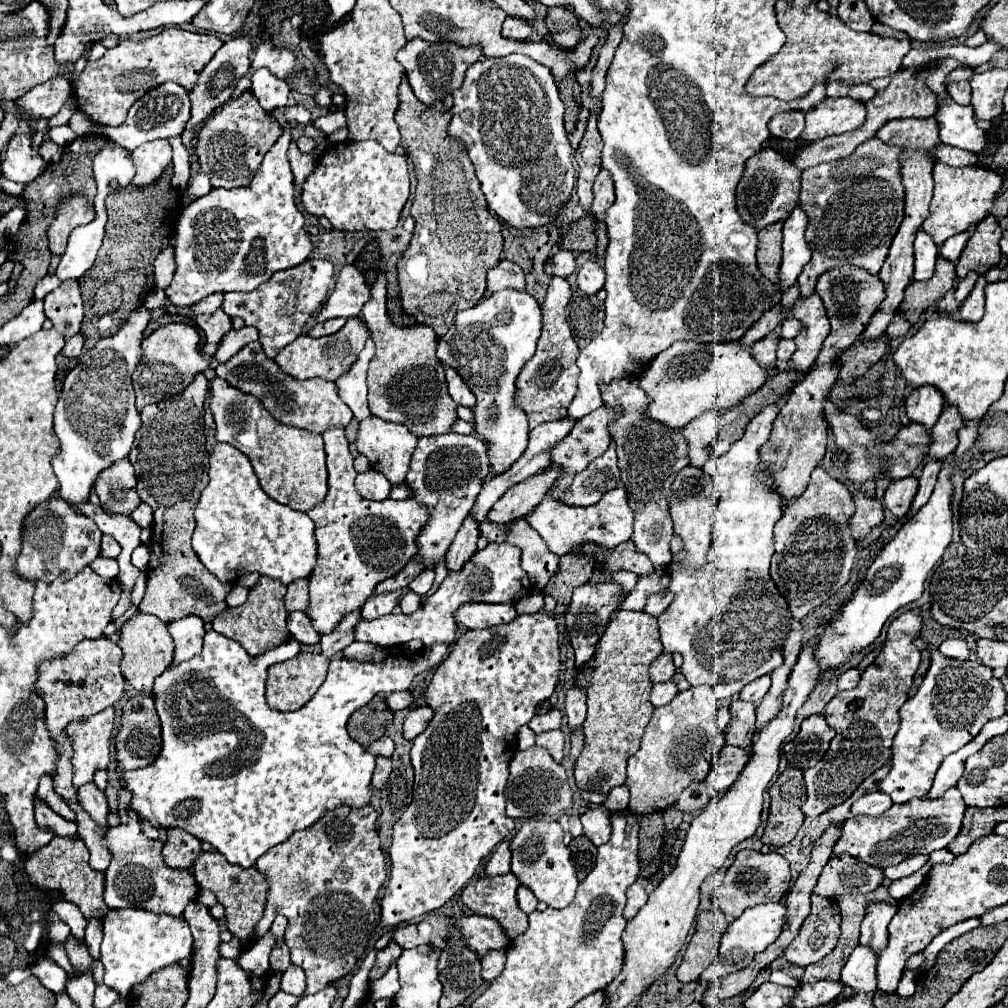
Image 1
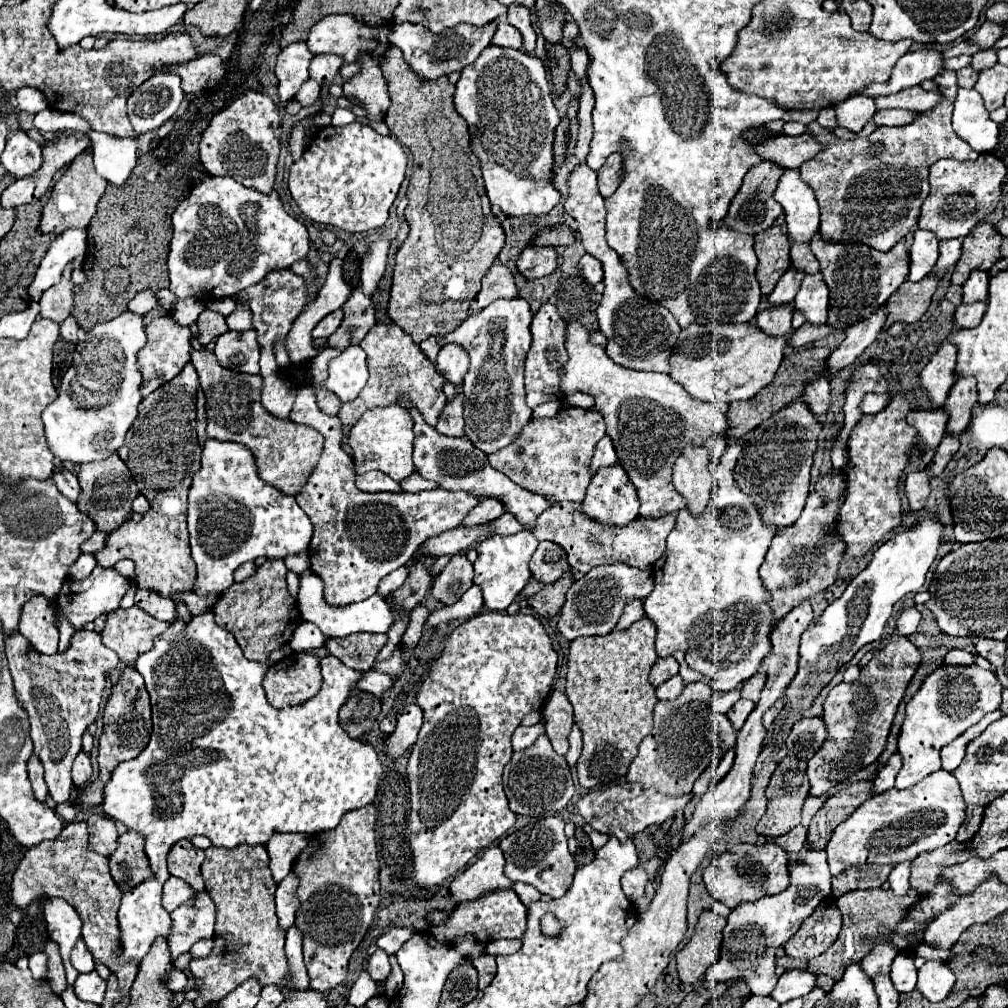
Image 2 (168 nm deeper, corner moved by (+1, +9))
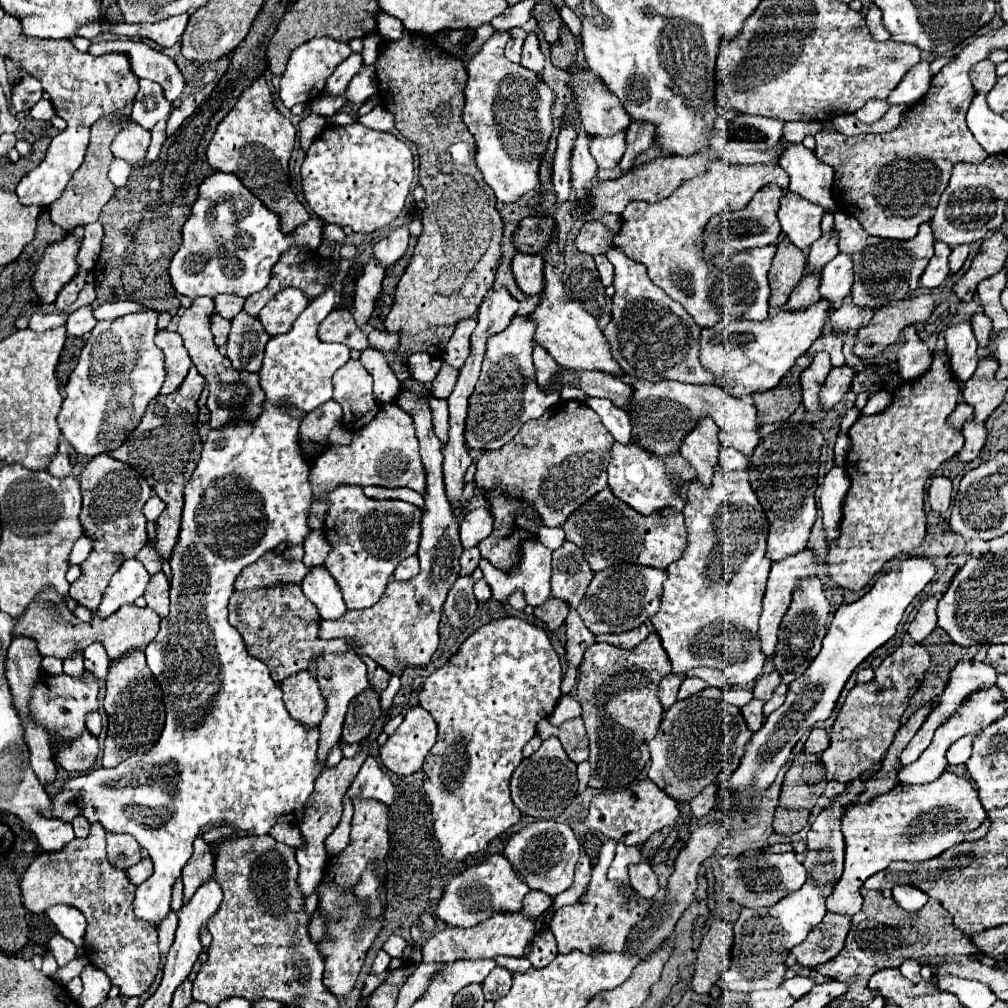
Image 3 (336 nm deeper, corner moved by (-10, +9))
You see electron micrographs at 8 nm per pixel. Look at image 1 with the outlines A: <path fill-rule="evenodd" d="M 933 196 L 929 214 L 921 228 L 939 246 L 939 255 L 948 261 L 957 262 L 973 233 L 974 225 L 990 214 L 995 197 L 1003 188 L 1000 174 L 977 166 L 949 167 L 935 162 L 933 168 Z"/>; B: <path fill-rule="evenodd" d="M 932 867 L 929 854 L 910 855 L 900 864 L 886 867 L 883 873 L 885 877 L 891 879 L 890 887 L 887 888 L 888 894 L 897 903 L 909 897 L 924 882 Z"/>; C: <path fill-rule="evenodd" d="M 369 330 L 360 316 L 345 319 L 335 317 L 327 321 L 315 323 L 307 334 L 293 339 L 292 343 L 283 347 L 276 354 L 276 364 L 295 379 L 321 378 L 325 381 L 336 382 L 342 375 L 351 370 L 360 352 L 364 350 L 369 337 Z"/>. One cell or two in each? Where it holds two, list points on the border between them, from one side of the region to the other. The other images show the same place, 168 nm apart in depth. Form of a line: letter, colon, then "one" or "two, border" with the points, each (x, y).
A: two, border (973, 226), (971, 225), (957, 232), (939, 246)
B: two, border (928, 861), (918, 870), (891, 880)
C: two, border (347, 319), (339, 329), (330, 334), (317, 337), (307, 334)

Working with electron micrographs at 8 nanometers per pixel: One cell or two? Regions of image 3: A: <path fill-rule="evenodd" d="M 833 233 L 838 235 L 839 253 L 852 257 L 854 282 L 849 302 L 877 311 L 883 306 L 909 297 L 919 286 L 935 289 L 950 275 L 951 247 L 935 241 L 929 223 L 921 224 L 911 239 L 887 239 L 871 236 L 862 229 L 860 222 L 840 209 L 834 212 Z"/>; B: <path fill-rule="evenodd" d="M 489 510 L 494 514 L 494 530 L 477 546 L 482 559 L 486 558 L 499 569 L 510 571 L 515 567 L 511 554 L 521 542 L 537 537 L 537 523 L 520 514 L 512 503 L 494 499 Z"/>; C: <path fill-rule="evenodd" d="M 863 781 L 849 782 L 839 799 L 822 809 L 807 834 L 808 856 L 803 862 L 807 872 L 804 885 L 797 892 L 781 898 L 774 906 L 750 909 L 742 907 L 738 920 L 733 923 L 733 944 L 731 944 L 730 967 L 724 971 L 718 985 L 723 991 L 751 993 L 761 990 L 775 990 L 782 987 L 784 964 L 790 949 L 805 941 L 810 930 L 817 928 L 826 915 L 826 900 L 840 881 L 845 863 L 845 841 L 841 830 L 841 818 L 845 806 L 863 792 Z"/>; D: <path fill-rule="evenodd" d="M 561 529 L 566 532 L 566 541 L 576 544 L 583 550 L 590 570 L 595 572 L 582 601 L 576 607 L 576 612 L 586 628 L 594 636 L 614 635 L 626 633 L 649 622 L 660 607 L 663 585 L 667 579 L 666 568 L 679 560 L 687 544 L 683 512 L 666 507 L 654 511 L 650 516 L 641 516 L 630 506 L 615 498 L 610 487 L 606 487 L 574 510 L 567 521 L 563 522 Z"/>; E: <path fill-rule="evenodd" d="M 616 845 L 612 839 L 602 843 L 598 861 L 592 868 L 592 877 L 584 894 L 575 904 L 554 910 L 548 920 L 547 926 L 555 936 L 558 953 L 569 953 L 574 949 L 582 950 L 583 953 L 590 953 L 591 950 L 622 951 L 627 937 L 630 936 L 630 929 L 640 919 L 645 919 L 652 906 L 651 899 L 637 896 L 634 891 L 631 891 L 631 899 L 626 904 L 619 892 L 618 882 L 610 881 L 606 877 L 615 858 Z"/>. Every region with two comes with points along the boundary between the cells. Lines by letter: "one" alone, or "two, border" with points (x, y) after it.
A: two, border (935, 241), (933, 244), (933, 254), (919, 278), (920, 285)
B: one
C: one
D: two, border (665, 569), (622, 562), (598, 570), (595, 573)
E: one

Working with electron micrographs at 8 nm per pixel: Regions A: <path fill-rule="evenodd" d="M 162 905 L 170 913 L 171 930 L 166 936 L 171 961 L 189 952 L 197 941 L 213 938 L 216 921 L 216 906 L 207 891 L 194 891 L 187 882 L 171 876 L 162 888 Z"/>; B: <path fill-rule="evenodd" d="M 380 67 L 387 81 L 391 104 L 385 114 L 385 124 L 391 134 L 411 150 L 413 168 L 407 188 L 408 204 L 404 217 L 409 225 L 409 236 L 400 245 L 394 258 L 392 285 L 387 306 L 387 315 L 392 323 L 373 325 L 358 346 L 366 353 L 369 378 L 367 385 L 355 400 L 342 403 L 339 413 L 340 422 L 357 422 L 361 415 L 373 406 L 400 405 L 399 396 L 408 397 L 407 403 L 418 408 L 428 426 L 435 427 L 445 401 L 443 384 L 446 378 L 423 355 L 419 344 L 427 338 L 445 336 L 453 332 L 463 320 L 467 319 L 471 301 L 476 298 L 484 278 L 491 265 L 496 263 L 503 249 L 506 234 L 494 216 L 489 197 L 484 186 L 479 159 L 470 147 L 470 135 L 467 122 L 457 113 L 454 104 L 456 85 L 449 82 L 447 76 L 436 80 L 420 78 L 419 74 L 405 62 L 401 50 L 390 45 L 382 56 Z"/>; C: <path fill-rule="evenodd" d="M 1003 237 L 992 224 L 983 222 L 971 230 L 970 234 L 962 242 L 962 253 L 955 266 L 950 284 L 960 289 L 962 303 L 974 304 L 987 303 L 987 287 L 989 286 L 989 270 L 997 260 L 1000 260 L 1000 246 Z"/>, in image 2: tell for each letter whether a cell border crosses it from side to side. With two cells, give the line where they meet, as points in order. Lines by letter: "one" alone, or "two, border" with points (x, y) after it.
A: two, border (194, 891), (182, 902), (170, 913)
B: two, border (392, 323), (394, 322), (398, 325), (418, 344)
C: two, border (988, 273), (981, 269), (973, 270), (961, 288)

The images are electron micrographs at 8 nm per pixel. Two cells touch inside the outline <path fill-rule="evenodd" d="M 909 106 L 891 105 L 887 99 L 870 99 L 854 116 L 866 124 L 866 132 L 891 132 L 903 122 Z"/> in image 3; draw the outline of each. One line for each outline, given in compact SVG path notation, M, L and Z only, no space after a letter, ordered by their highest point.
M874 98L867 101L866 105L862 106L861 110L853 114L860 122L872 124L884 116L884 113L888 110L890 105L887 99Z
M890 105L884 116L877 122L866 124L866 132L891 132L903 122L904 113L909 106Z

